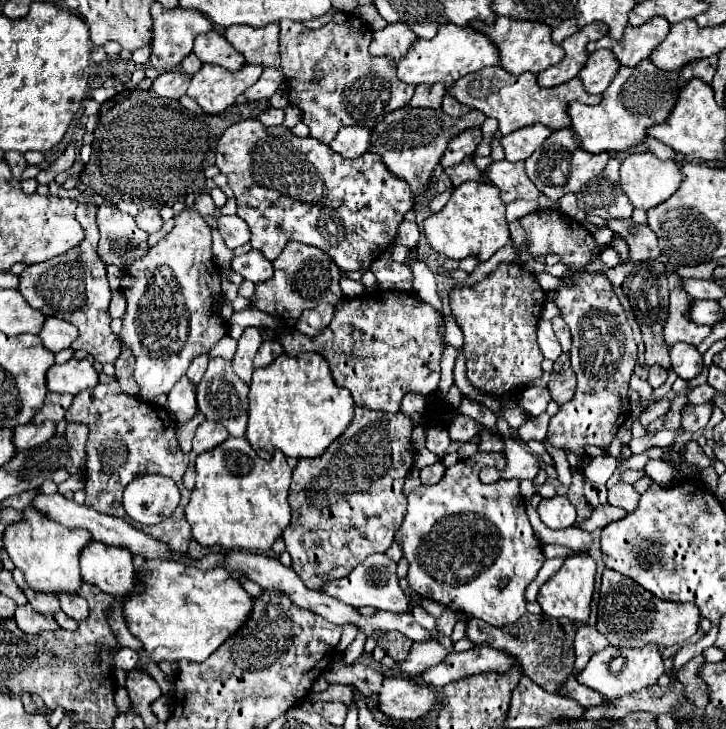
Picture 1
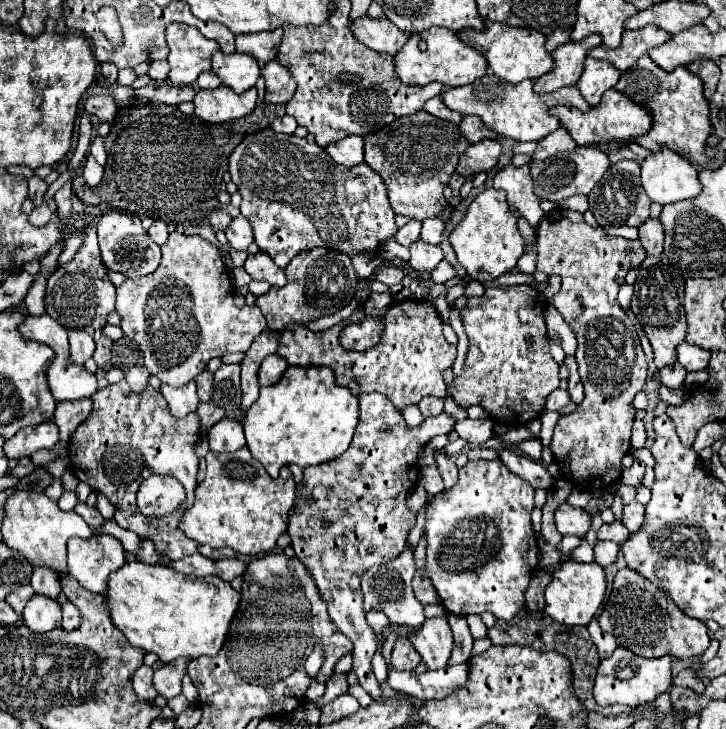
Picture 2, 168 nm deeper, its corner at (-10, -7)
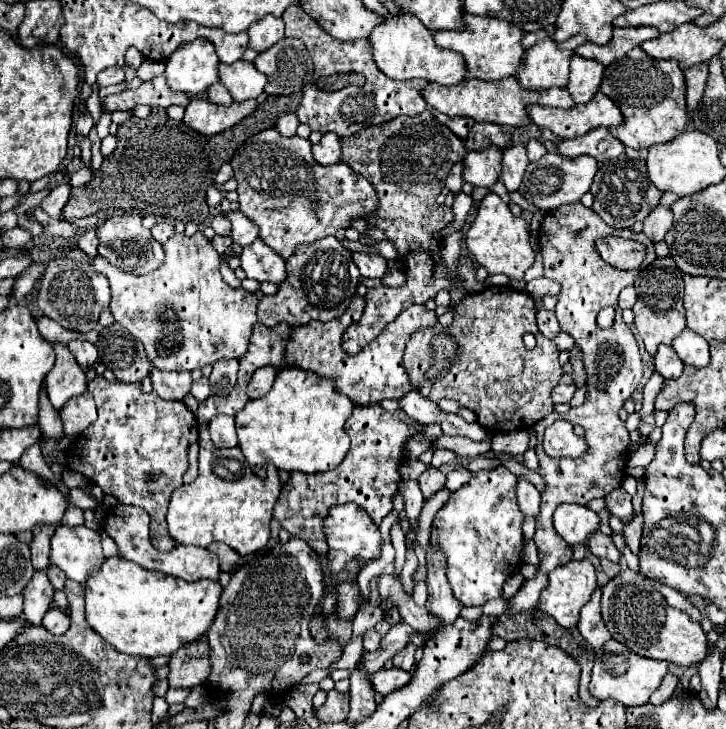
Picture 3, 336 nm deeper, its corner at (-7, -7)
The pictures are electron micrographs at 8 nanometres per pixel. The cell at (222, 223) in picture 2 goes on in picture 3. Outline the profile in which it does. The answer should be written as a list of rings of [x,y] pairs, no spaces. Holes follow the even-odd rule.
[[[218,214],[212,218],[212,228],[216,230],[216,234],[228,236],[230,234],[230,220],[224,214]]]

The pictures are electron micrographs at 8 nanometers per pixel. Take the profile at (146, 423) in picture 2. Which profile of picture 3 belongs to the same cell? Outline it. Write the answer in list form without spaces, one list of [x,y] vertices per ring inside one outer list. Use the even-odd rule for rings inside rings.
[[[96,376],[88,382],[88,392],[94,396],[98,406],[98,420],[90,424],[68,448],[66,448],[66,466],[84,478],[92,480],[102,488],[104,494],[114,496],[120,504],[134,504],[150,512],[150,540],[152,546],[160,552],[170,552],[176,548],[176,542],[168,536],[164,510],[168,508],[168,500],[176,488],[180,488],[182,476],[188,470],[188,446],[198,442],[198,424],[196,416],[186,408],[184,402],[162,400],[156,392],[142,392],[140,384],[124,384],[124,382],[108,382],[104,376]]]

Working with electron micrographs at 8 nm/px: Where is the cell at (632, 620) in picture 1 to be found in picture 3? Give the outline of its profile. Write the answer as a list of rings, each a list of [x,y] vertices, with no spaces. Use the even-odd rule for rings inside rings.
[[[628,568],[604,586],[602,618],[614,640],[622,642],[644,658],[692,666],[704,660],[708,652],[708,640],[702,626],[692,622],[688,614],[668,606],[666,598],[640,572]]]

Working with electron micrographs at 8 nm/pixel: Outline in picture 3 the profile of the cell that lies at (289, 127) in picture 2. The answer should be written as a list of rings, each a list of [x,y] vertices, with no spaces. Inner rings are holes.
[[[292,112],[292,114],[284,114],[278,122],[276,122],[276,128],[284,134],[284,136],[294,136],[296,134],[296,128],[298,128],[298,118],[296,118],[296,114]]]

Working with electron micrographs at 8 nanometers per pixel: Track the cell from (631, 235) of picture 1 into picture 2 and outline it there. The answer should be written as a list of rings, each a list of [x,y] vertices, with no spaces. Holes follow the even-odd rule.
[[[649,218],[639,226],[639,240],[647,254],[661,254],[663,252],[663,224],[659,218]]]

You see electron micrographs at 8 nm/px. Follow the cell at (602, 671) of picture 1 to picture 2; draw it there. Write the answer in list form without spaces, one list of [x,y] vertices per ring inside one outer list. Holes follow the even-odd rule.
[[[617,648],[609,658],[601,660],[597,668],[597,678],[593,686],[593,696],[599,706],[623,704],[623,706],[641,706],[653,702],[659,694],[667,692],[673,684],[671,676],[671,656],[665,658],[639,658],[627,648]]]

